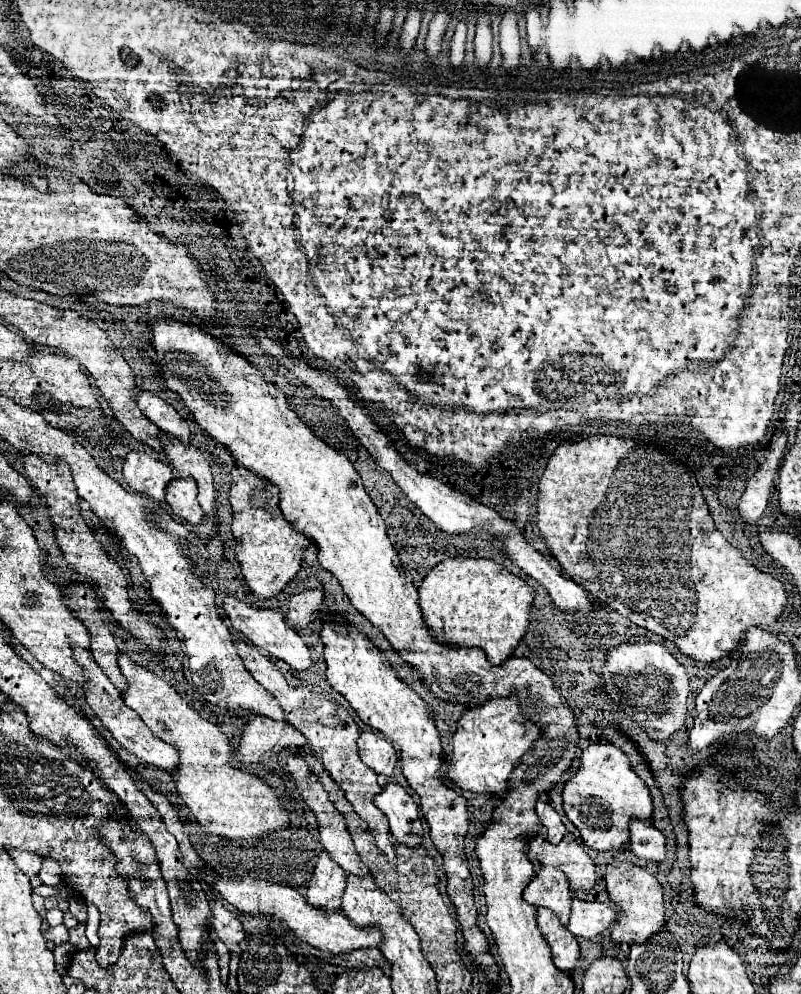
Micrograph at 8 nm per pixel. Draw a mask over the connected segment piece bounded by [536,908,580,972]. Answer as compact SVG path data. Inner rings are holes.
M546 908L536 910L536 922L538 922L538 928L540 928L546 944L552 950L554 966L562 972L574 970L576 960L580 956L576 938L564 926L560 926L558 918L554 918L554 914L550 914L550 910L546 910Z

